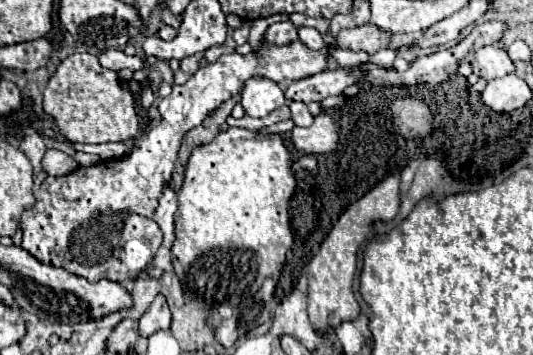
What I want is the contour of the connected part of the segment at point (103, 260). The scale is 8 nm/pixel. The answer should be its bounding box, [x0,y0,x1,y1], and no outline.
[22,39,334,281]

